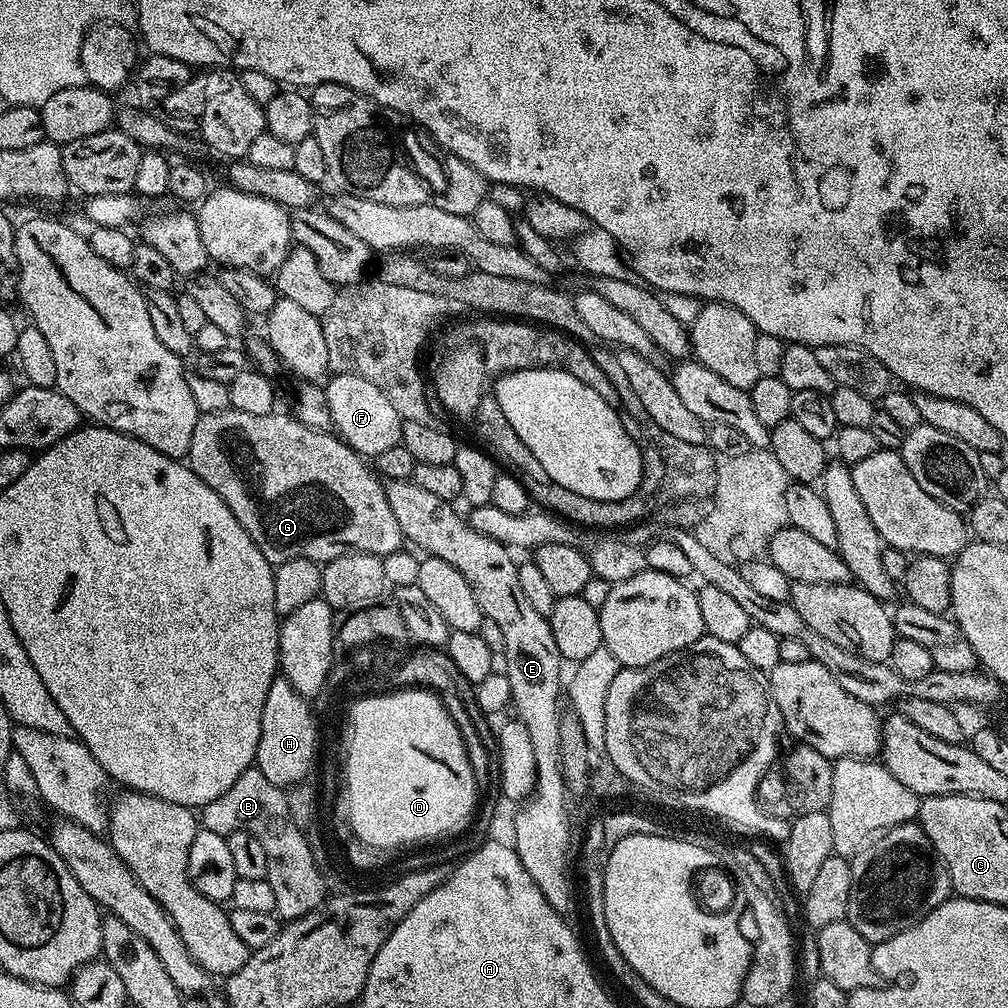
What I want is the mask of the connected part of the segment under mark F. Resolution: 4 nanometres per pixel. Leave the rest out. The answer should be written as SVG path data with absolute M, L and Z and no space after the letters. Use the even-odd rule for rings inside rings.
M341 372L333 375L323 385L323 389L326 402L330 406L330 418L335 435L350 445L358 455L375 458L378 454L390 450L390 446L400 443L402 421L398 410L390 406L390 398L386 398L386 394L382 394L382 390L374 386L374 382L366 382L366 378Z

